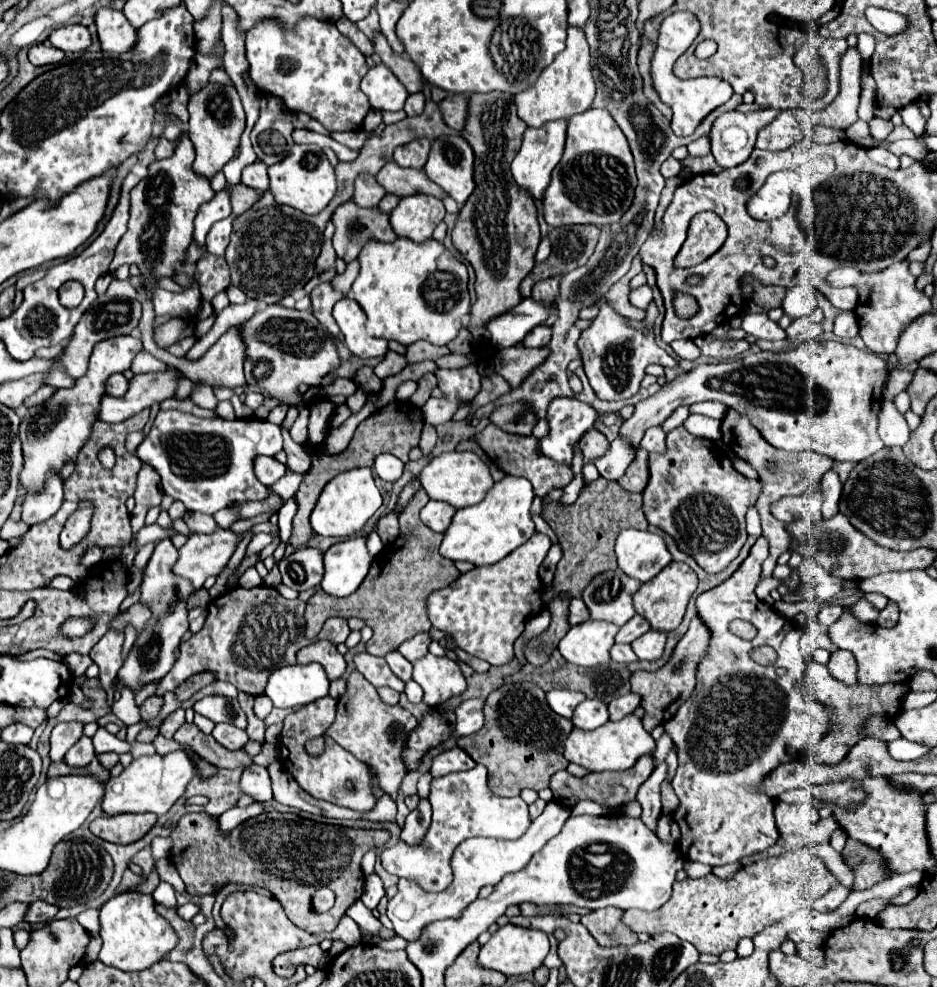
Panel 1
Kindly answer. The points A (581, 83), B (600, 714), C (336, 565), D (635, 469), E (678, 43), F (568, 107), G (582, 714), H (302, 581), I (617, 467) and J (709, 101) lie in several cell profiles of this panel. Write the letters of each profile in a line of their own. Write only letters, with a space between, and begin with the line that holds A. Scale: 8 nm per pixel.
A F
B G
C
D
E J
H
I

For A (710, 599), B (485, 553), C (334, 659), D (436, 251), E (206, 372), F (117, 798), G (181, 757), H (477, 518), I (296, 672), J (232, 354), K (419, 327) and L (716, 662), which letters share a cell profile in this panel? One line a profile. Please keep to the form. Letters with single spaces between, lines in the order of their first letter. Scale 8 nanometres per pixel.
A L
B H
C
D K
E J
F G
I

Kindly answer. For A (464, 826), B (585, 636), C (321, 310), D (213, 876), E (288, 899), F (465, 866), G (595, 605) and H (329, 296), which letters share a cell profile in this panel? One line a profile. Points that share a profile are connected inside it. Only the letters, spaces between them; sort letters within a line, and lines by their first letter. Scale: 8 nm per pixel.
A
B
C H
D E
F
G

